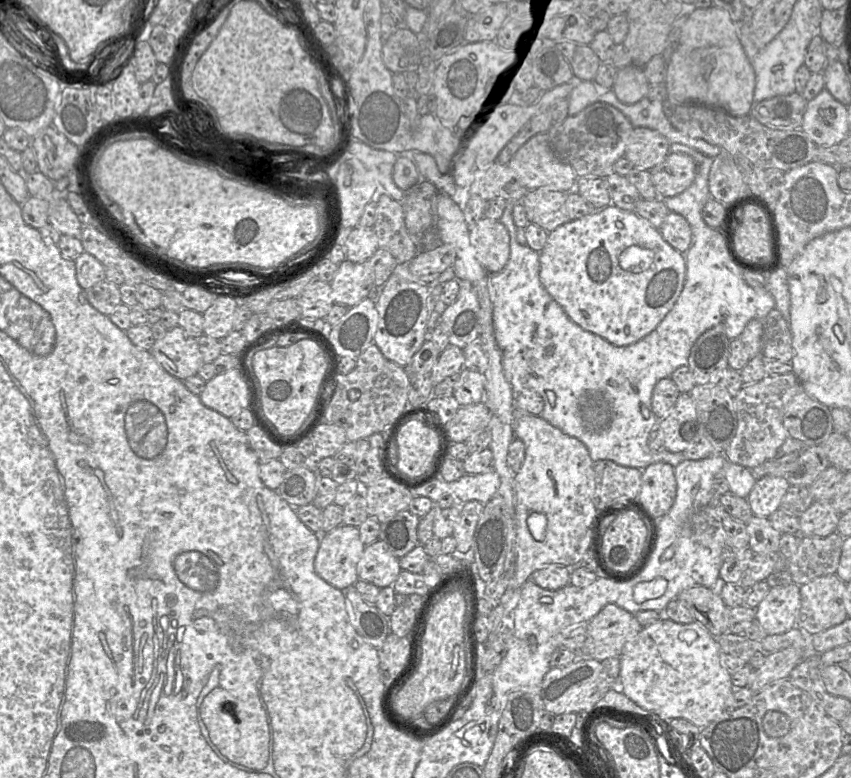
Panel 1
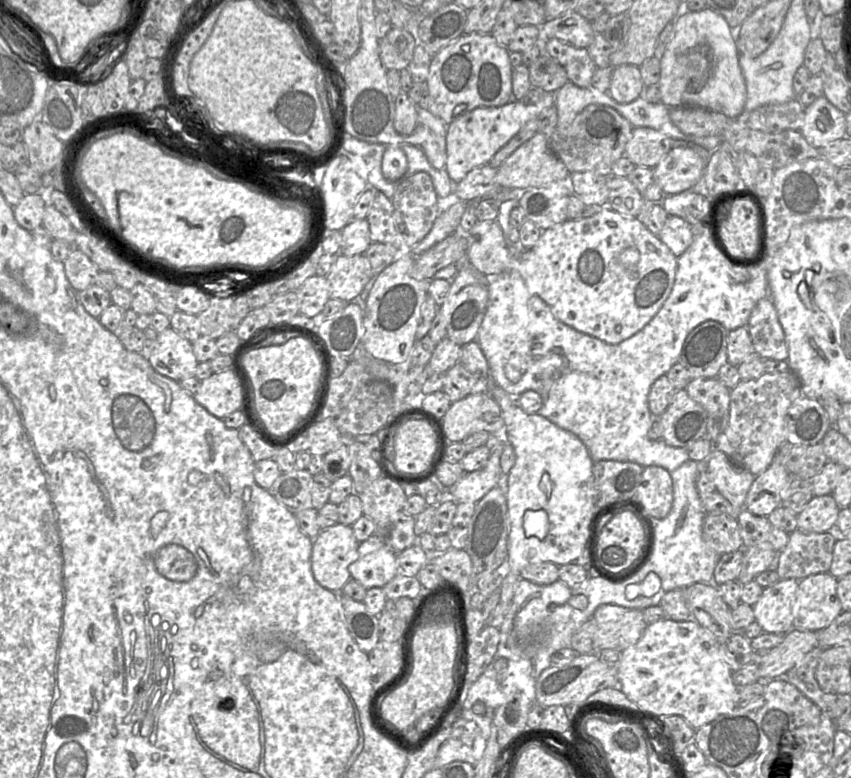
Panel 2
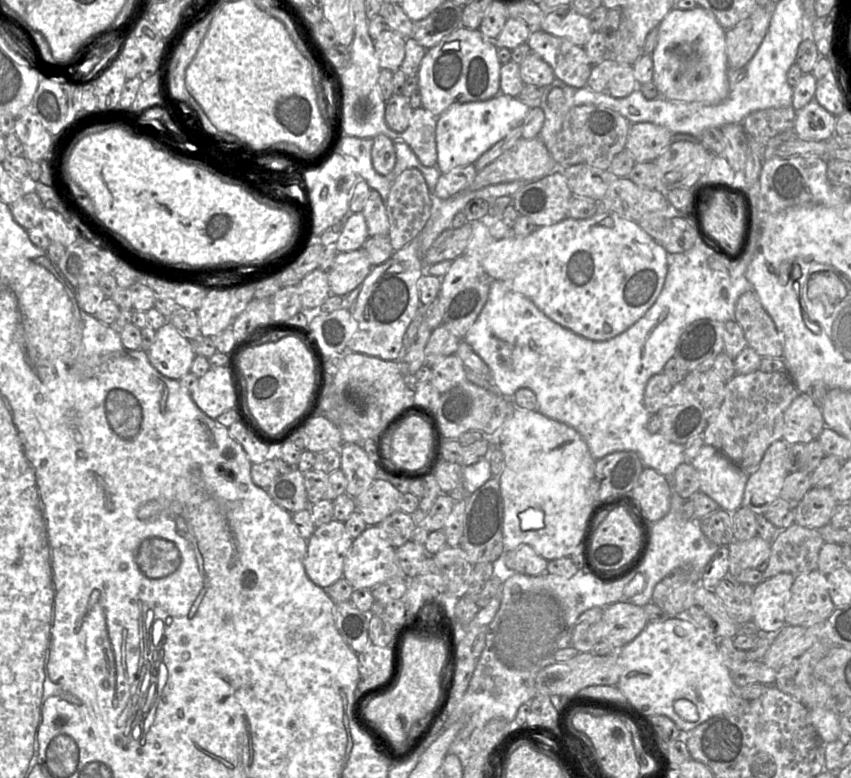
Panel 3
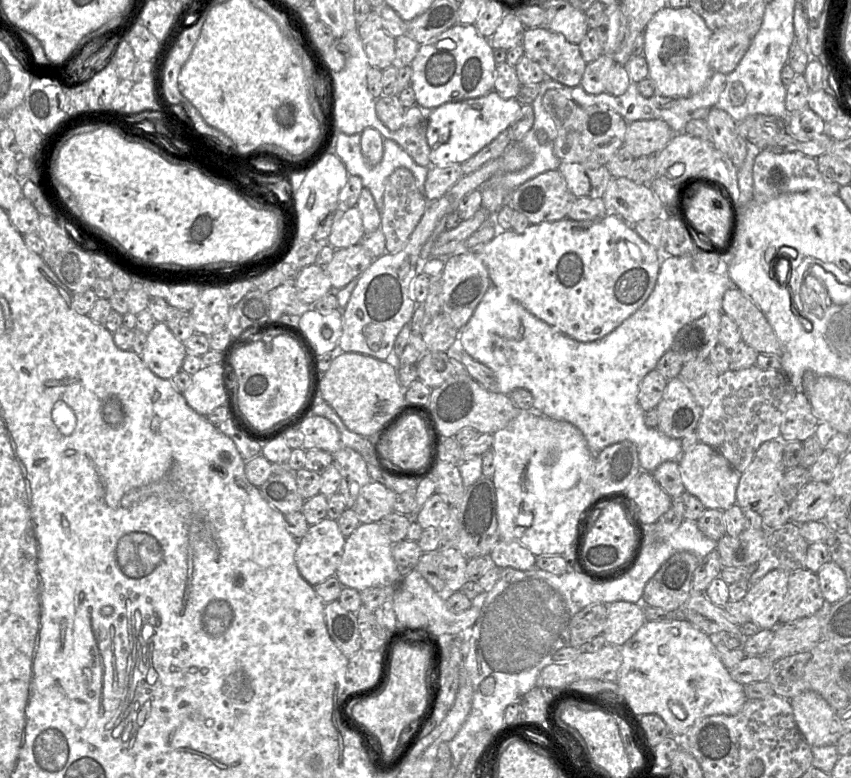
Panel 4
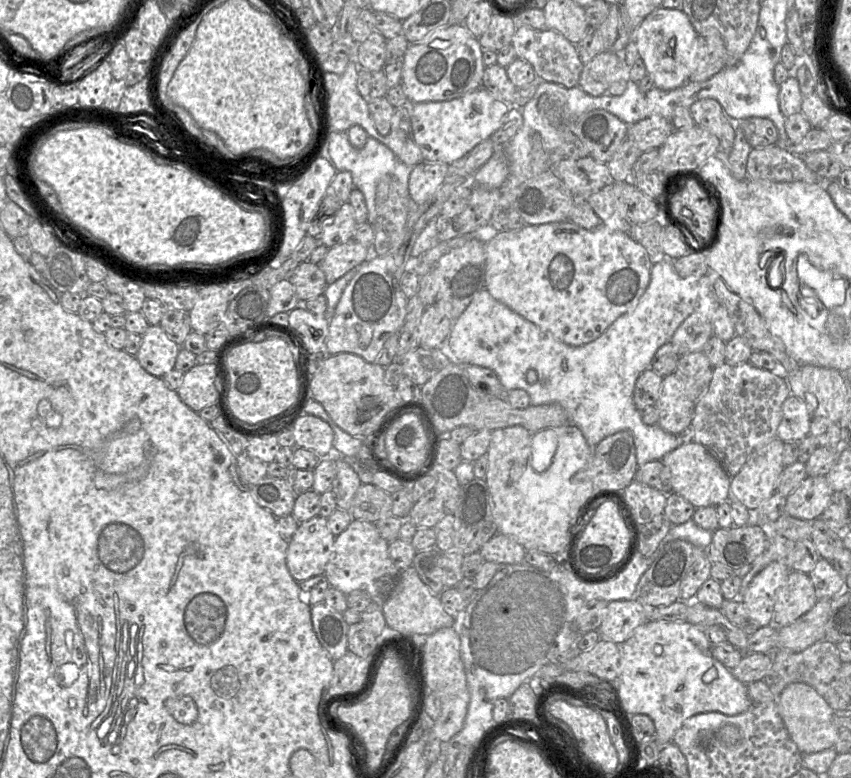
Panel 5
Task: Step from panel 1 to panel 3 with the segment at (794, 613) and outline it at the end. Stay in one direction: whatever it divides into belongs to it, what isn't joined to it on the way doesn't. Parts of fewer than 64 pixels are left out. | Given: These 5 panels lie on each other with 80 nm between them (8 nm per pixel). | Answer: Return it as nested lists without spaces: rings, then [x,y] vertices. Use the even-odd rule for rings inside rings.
[[[780,573],[754,587],[750,600],[752,620],[760,628],[762,635],[775,635],[787,625],[785,604],[789,600],[794,576]]]

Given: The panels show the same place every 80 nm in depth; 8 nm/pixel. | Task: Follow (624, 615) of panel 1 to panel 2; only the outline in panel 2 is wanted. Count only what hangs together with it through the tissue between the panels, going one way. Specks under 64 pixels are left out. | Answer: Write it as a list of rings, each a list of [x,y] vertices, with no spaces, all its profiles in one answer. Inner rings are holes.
[[[615,604],[601,605],[593,618],[594,652],[597,654],[603,649],[624,651],[640,639],[648,625],[643,610]]]

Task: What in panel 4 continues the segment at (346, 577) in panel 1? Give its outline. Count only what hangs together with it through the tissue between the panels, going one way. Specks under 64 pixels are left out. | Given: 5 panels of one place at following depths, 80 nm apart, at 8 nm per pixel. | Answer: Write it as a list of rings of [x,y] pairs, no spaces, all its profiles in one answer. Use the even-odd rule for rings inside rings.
[[[327,517],[309,526],[307,533],[298,540],[295,562],[300,575],[312,587],[335,576],[345,540],[337,520]]]

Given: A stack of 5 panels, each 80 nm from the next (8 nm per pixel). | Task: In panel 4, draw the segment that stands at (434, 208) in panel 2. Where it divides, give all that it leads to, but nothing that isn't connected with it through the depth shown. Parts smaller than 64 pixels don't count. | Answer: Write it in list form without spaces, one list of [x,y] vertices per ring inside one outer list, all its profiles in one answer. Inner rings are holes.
[[[407,168],[396,169],[386,180],[381,211],[381,226],[386,239],[386,252],[400,251],[427,210],[427,198],[417,186],[413,173]]]

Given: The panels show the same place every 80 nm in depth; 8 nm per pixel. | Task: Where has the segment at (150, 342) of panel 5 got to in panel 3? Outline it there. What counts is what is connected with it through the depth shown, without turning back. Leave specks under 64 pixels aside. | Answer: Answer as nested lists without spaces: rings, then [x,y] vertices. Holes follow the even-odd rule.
[[[166,322],[166,324],[156,331],[155,339],[146,353],[149,362],[159,373],[174,380],[180,380],[190,372],[196,356],[191,341],[182,336],[170,322]]]

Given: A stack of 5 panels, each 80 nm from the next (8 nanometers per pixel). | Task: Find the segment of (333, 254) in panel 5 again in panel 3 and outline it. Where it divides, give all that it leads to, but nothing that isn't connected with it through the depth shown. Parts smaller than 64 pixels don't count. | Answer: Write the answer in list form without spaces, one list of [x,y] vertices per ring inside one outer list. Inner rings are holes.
[[[362,248],[350,252],[338,252],[327,271],[331,293],[338,296],[348,295],[362,285],[373,267]]]

